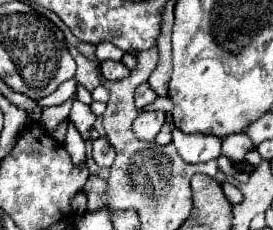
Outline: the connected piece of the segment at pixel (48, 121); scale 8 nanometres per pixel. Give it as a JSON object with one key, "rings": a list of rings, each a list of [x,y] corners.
{"rings":[[[75,96],[71,100],[67,100],[65,104],[61,106],[49,106],[49,108],[43,108],[43,116],[41,116],[41,124],[43,124],[43,130],[53,136],[53,132],[57,130],[57,126],[69,118],[69,110],[71,110],[71,102],[75,100]]]}

